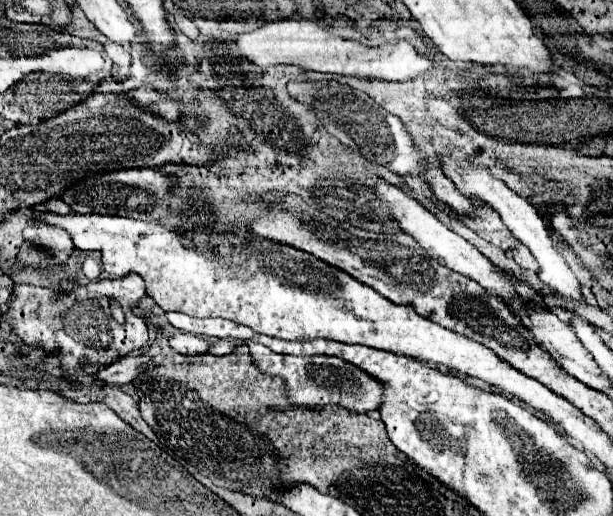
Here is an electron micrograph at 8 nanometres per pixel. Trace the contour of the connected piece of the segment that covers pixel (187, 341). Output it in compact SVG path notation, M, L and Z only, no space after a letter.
M178 333L172 335L170 339L170 347L182 355L200 355L200 353L208 353L210 343L200 337L200 335L192 335L192 333Z

